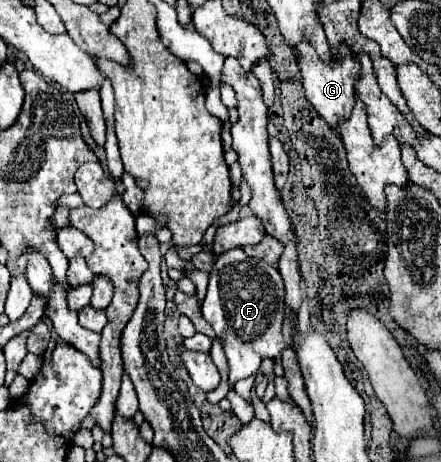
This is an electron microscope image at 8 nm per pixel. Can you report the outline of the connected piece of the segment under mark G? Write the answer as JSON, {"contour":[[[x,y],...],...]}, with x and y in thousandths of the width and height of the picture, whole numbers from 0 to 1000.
{"contour":[[[683,89],[669,102],[669,110],[673,110],[678,149],[683,149],[683,162],[687,162],[692,210],[714,232],[714,240],[751,275],[760,275],[764,258],[796,249],[796,240],[805,232],[805,175],[810,175],[805,167],[814,167],[814,132],[805,123],[796,123],[796,115],[778,115],[778,123],[755,119],[751,141],[732,141],[732,132],[723,128],[723,119],[714,115],[714,106],[705,102],[701,89]]]}

